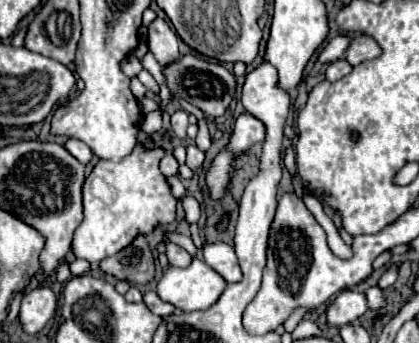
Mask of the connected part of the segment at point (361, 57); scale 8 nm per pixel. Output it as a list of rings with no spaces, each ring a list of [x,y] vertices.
[[[360,35],[360,37],[352,39],[352,43],[346,51],[346,61],[350,65],[358,65],[362,61],[376,59],[380,53],[382,53],[382,49],[378,47],[378,43],[370,35]]]

